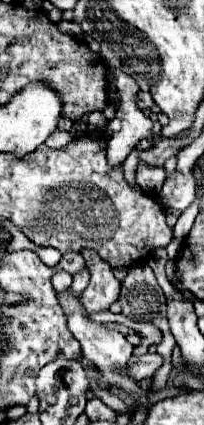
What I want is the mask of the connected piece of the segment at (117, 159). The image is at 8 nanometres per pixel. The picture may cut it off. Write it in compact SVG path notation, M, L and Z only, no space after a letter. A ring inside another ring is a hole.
M118 71L112 73L112 81L122 97L122 105L116 113L116 119L108 123L106 141L108 141L108 165L118 167L126 161L126 157L136 149L142 139L152 137L152 121L144 117L144 113L136 107L134 97L140 91L136 81Z

